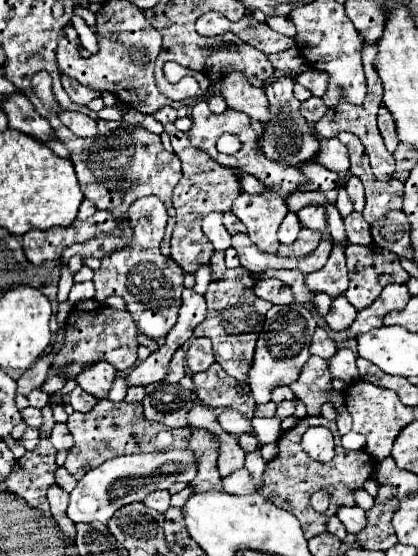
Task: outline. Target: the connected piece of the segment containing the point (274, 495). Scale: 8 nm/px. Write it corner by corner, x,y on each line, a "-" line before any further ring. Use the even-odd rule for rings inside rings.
304,416
298,420
298,424
284,432
278,440
278,454
274,460
270,460
266,464
266,470
264,470
264,486
260,490
260,494
268,500
268,502
274,502
276,506
280,506
282,510
288,510
292,512
300,524
302,524
302,530
304,530
304,536
310,540
318,534
322,534
326,530
326,520
330,516
334,516
338,512
340,506
356,506
356,500
354,500
354,492
358,488
364,486
364,482
368,478
374,476
376,472
376,460
366,454
364,450
346,450
342,448
340,444
340,434
338,434
338,428
336,428
336,422
332,420
326,420
322,416
-
310,426
326,426
332,430
334,434
334,440
336,440
336,458
332,458
330,462
322,464
322,462
316,462
312,458
308,458
304,454
304,450
300,448
300,438
302,434
310,428
-
318,490
326,490
330,492
330,506
324,514
318,514
310,508
310,496

